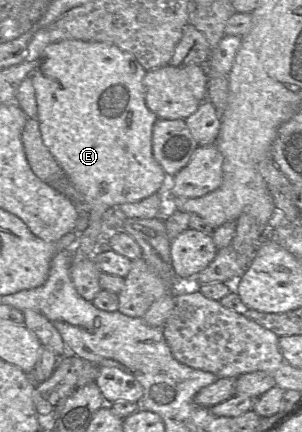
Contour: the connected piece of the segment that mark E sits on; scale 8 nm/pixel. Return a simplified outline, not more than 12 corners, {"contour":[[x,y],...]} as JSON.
{"contour":[[106,42],[47,46],[43,143],[89,221],[166,186],[146,70]]}

